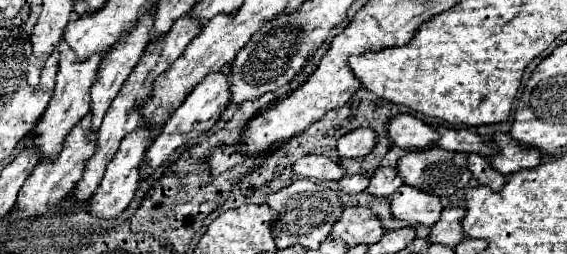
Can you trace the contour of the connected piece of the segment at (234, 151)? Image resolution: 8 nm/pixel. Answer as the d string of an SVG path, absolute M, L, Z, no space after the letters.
M225 146L225 148L213 148L211 158L209 158L209 166L211 166L211 174L219 176L221 172L233 168L235 164L243 162L245 154L241 152L241 146Z

